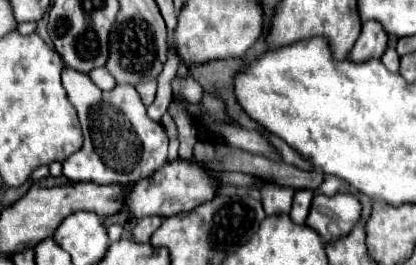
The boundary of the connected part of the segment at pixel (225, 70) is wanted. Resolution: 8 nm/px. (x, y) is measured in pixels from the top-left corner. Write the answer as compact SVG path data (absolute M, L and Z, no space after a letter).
M223 59L223 61L209 61L205 65L193 65L191 75L201 83L201 87L207 91L219 91L227 103L227 111L235 117L239 125L245 129L253 131L265 131L269 133L263 125L253 121L249 115L245 115L243 107L237 105L235 99L235 75L245 69L245 59Z

